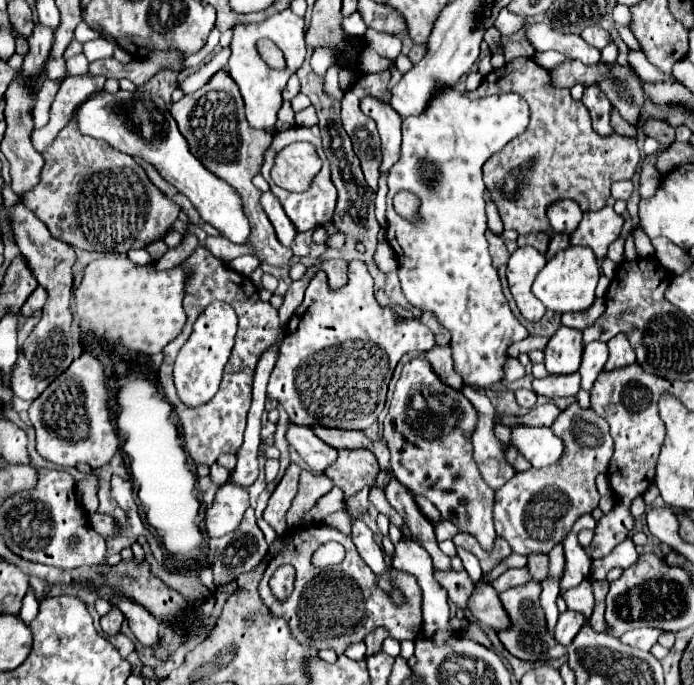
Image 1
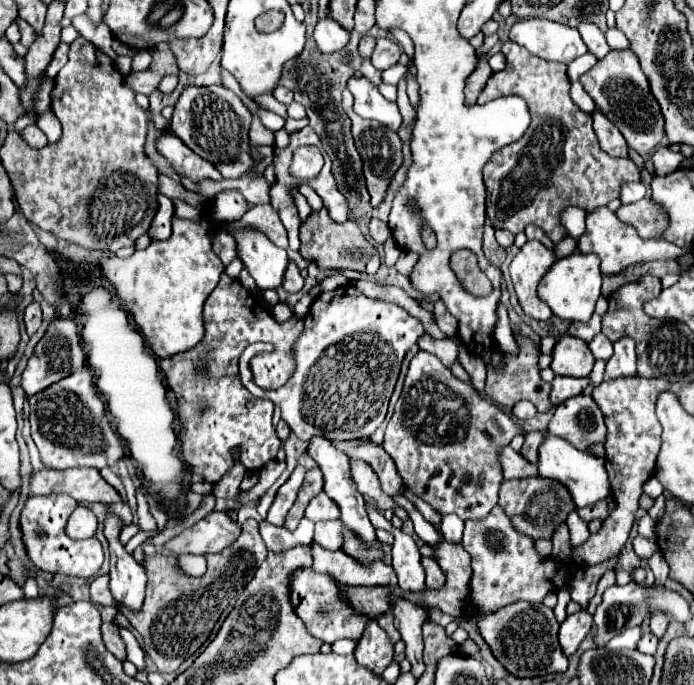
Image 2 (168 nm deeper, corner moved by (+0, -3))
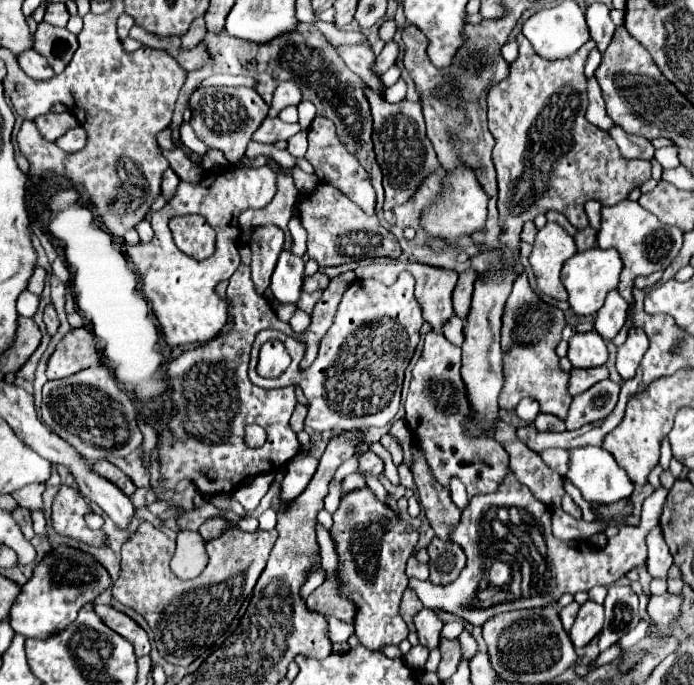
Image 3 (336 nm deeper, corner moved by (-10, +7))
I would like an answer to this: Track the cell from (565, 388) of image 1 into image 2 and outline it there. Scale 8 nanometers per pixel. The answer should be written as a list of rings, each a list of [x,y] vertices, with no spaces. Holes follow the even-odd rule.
[[[554,377],[552,381],[552,391],[550,391],[550,401],[552,405],[560,405],[562,401],[580,395],[588,387],[590,379],[576,379],[576,377]]]

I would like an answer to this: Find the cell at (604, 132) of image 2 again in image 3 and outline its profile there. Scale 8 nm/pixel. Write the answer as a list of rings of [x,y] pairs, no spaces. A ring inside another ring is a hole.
[[[618,125],[610,131],[610,135],[614,137],[614,141],[620,147],[620,153],[626,159],[652,159],[654,157],[654,147],[650,145],[650,141],[642,135],[628,135],[624,133],[624,129],[618,129]]]

